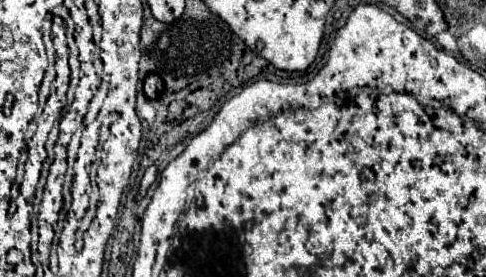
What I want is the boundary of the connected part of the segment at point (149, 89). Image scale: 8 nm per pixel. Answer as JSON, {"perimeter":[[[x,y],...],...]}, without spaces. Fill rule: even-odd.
{"perimeter":[[[149,73],[143,81],[143,89],[145,89],[145,97],[147,99],[155,99],[163,93],[163,79],[155,73]]]}

